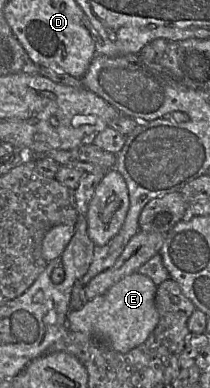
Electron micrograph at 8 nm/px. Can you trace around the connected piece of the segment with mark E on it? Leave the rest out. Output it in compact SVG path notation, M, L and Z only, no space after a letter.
M143 274L125 276L104 294L90 299L80 309L69 311L68 329L92 336L119 353L127 353L144 343L158 324L156 290L154 282Z

